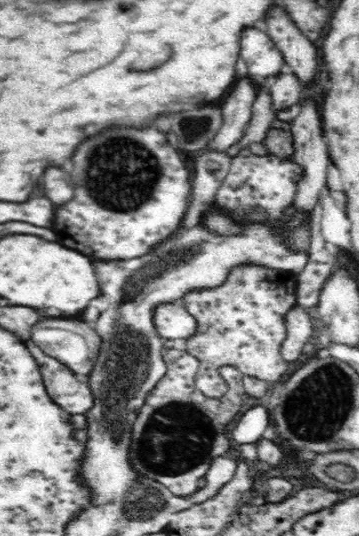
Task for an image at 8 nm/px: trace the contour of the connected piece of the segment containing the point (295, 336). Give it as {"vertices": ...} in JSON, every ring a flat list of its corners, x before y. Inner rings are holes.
{"vertices":[[292,307,285,315,286,338,281,346,283,359,295,361,301,355,303,345,316,336,316,330,311,322,311,315,304,307]]}

